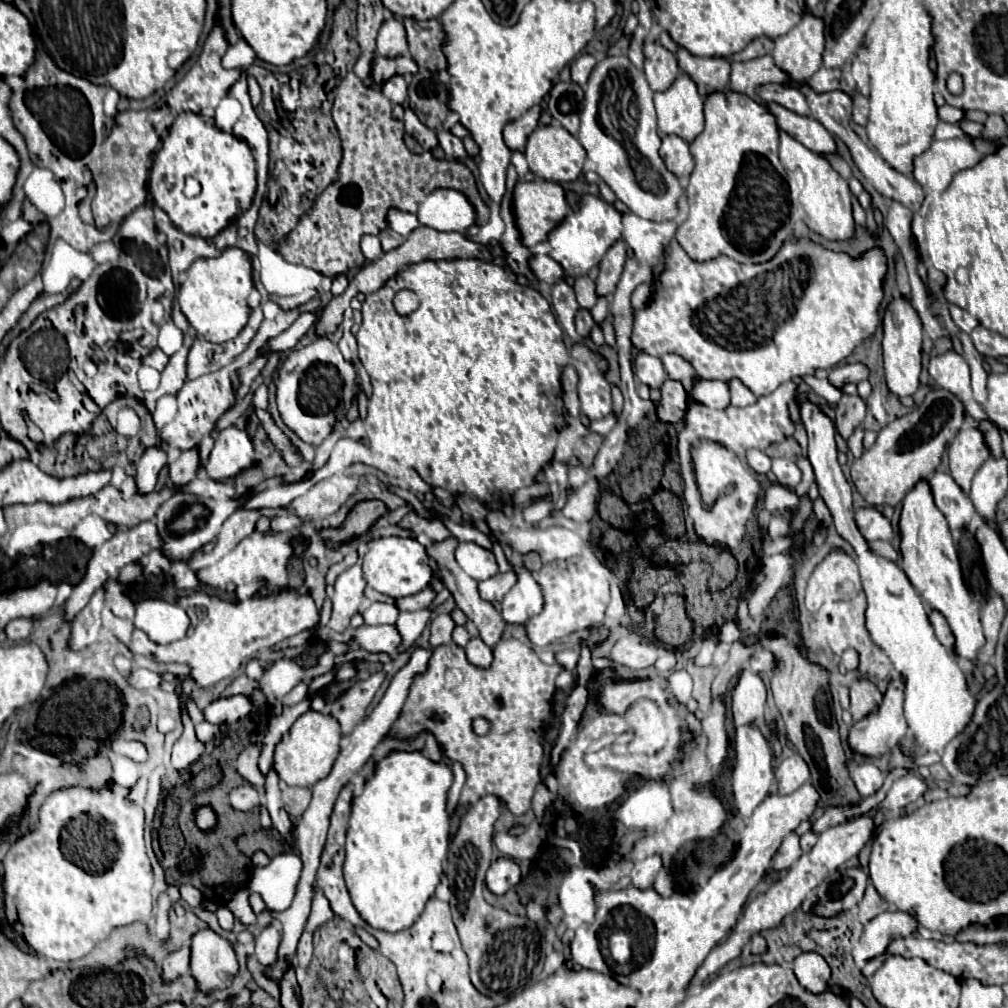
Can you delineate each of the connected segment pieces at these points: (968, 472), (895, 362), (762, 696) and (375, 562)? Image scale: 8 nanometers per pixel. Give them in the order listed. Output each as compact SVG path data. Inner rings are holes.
M964 429L956 435L956 439L948 447L948 463L950 475L962 487L962 491L970 491L972 477L980 469L980 465L990 457L990 449L986 445L986 437L978 429Z
M894 299L888 305L888 311L884 315L884 339L882 339L882 351L884 351L884 379L888 391L896 397L912 397L916 389L920 387L920 369L922 369L922 323L912 309L912 305L906 299Z
M744 669L738 677L736 687L732 689L732 717L734 725L756 723L762 725L764 721L764 707L766 707L766 687L762 679Z
M380 537L370 541L362 569L370 587L394 599L416 595L424 587L428 587L434 579L434 571L430 567L430 557L426 553L426 547L412 537Z

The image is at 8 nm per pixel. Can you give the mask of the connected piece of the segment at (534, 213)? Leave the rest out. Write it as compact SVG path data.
M520 181L514 189L514 213L518 219L518 227L522 233L522 241L526 243L526 247L534 247L542 241L548 239L548 235L566 219L568 215L568 201L566 201L566 193L558 183L550 183L550 181Z

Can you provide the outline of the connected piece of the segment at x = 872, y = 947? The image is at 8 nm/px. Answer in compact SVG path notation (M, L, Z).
M896 909L884 911L882 915L874 917L870 923L864 925L862 937L852 951L854 961L858 965L866 965L870 959L884 953L894 939L908 937L914 931L916 931L916 923L914 919L910 919L910 915Z

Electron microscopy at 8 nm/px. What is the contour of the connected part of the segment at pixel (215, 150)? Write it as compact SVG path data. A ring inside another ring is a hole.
M178 115L170 127L170 135L162 141L154 157L148 177L152 201L164 209L170 221L188 235L214 237L228 227L238 213L250 209L256 191L256 159L248 143L232 133L226 133L198 115ZM186 177L200 181L202 191L196 197L184 195Z

